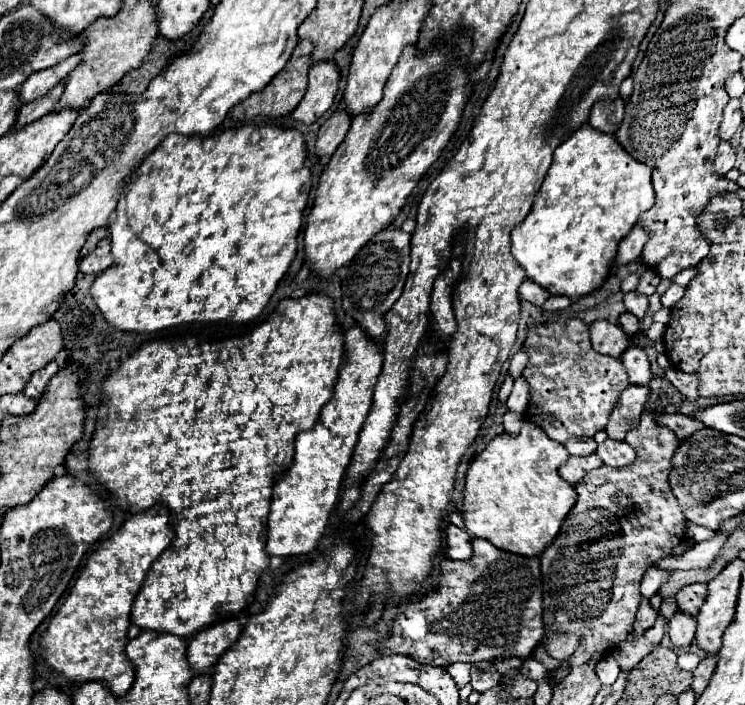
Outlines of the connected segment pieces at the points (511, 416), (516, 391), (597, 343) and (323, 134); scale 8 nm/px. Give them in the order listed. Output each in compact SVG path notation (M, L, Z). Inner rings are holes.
M507 410L503 416L504 432L509 432L513 436L517 436L524 422L524 415L510 412Z
M519 374L515 378L515 388L511 392L511 396L507 398L507 408L515 410L515 412L523 412L529 404L529 384L523 378L523 374Z
M597 320L591 324L591 342L599 354L619 358L629 348L629 336L619 324Z
M345 110L335 112L331 118L325 120L325 124L317 132L317 142L315 142L315 154L321 156L331 156L337 146L343 142L347 130L351 124L351 116Z

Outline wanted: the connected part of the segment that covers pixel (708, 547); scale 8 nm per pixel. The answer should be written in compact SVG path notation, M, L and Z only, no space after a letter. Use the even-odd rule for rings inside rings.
M719 530L711 540L693 544L681 558L671 558L671 556L667 556L667 558L659 560L657 564L659 564L661 568L667 568L667 570L709 568L709 566L717 560L717 554L719 554L719 550L725 546L725 542L727 542L727 534Z

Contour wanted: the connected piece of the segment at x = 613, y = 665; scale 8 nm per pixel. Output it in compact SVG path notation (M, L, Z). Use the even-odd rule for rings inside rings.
M613 656L603 658L603 660L597 662L597 666L595 666L595 674L599 676L601 684L611 684L611 682L615 682L615 678L617 678L617 674L619 674L619 664L615 662Z

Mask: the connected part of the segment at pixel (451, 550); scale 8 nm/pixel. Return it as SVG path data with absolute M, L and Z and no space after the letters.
M449 524L445 528L447 532L447 554L449 558L453 560L469 560L471 558L471 552L473 552L473 540L471 536L457 528L455 524Z

